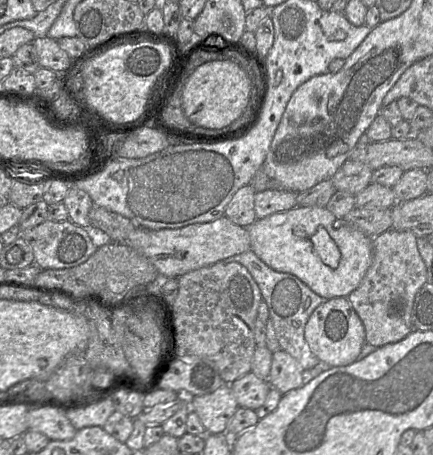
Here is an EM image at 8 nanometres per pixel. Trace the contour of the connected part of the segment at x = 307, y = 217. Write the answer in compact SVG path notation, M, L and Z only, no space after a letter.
M297 206L288 211L257 219L248 228L251 250L270 268L293 274L326 300L348 297L363 280L373 257L373 238L338 219L326 207Z

